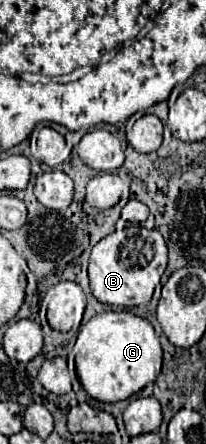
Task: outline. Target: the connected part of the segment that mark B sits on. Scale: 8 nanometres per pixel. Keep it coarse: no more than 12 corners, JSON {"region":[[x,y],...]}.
{"region":[[125,226],[89,256],[93,296],[145,306],[167,268],[161,232]]}

